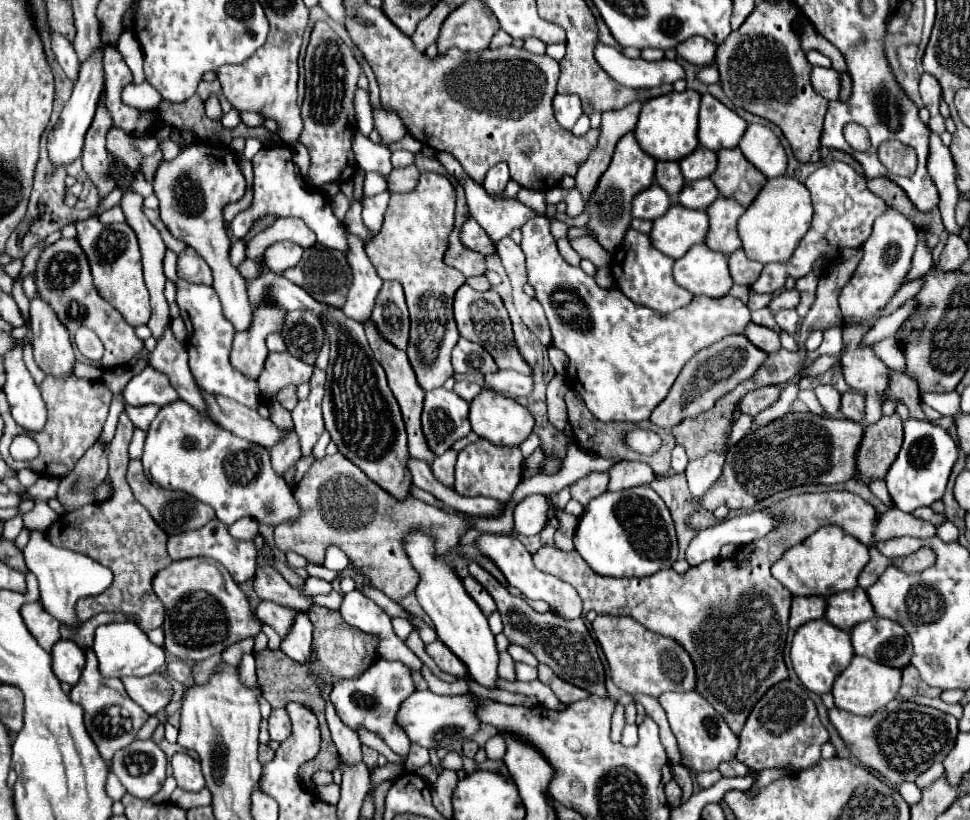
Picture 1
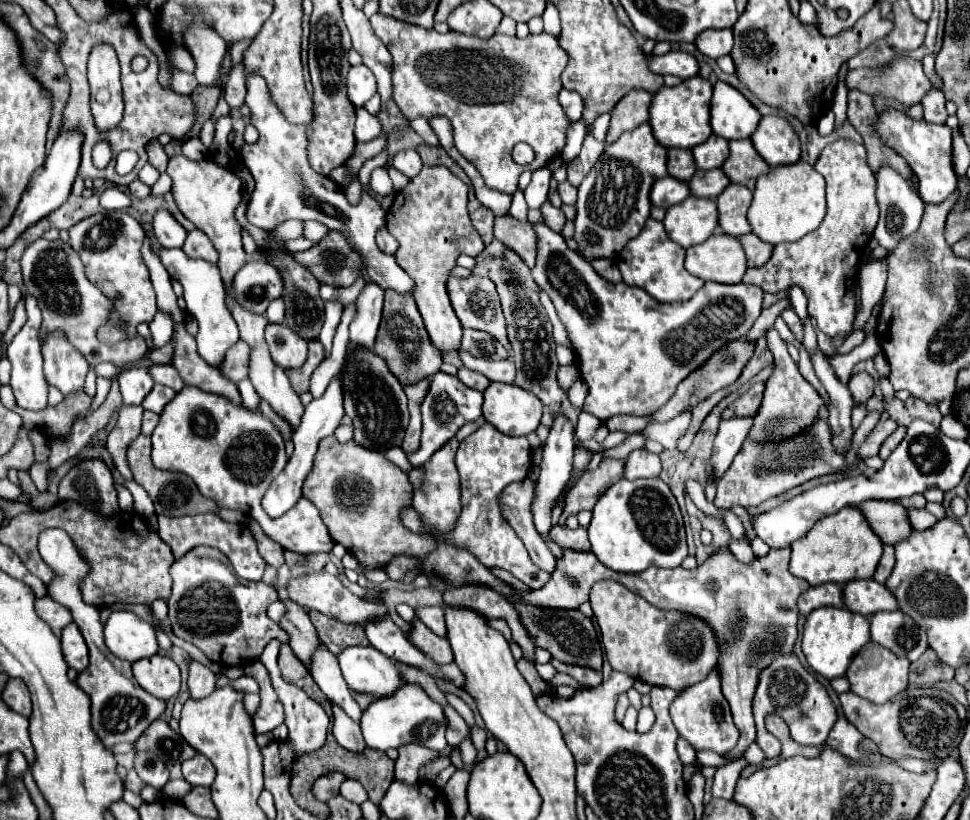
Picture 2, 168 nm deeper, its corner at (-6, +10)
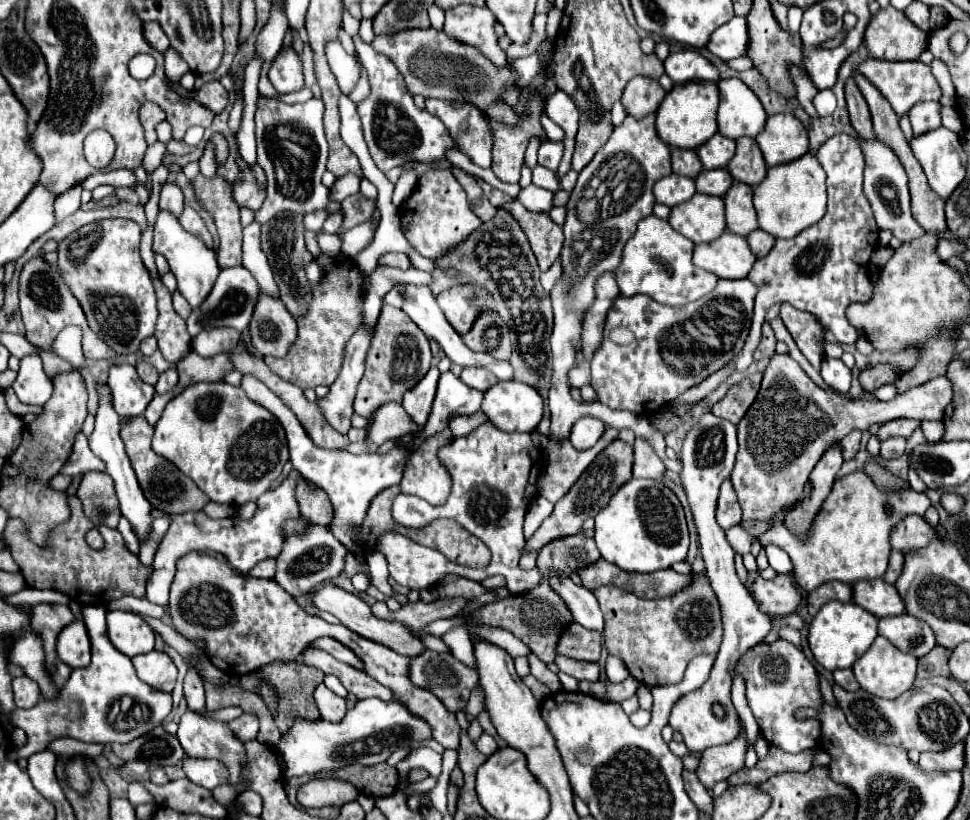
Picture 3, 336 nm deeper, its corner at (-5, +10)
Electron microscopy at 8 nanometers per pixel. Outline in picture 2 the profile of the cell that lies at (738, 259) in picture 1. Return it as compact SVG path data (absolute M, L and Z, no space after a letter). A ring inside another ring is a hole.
M748 232L744 236L740 236L740 242L744 246L744 252L748 256L748 266L762 266L764 262L768 262L768 258L772 256L772 244L762 242L756 234Z

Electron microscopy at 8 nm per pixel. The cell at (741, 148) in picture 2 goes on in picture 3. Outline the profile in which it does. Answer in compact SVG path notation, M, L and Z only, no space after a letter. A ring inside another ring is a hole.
M739 138L737 152L729 162L727 170L735 180L745 182L749 186L757 186L767 174L767 164L757 142L751 138Z

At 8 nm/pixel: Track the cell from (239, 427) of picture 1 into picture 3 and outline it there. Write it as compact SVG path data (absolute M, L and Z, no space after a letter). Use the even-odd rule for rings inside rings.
M153 280L153 284L157 292L157 308L159 308L159 320L155 330L159 350L163 358L175 366L191 352L191 336L187 334L185 320L171 306L169 290L163 286L161 280Z

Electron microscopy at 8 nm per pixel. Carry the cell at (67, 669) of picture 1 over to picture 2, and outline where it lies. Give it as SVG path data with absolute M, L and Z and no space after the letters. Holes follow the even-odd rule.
M74 622L62 630L60 642L62 642L62 652L68 666L82 672L88 666L88 648Z

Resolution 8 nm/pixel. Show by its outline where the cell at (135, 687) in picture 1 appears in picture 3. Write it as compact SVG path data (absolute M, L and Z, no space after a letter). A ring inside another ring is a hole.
M151 650L149 654L141 654L133 658L133 666L137 676L155 690L171 692L177 680L177 668L173 660L165 652Z

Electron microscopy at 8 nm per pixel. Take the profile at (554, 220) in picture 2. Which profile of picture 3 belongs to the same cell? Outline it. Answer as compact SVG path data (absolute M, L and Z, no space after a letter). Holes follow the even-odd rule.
M529 184L525 190L519 192L519 202L531 212L549 214L553 208L553 192L545 188L537 188L535 184Z

